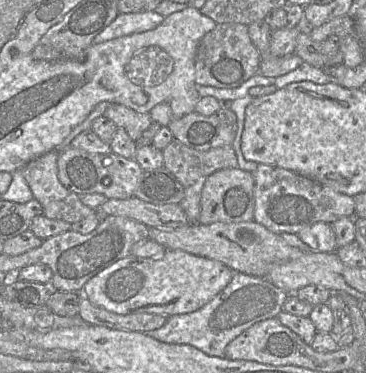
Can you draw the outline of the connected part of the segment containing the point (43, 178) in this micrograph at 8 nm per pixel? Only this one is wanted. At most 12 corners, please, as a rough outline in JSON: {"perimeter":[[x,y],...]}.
{"perimeter":[[50,151],[21,170],[43,215],[70,224],[99,217],[58,178]]}

